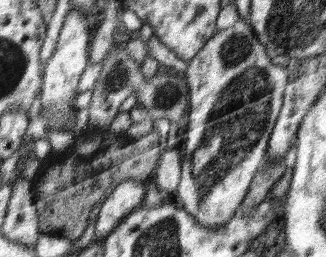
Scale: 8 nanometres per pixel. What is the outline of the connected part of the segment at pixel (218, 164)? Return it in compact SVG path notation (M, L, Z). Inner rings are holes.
M238 19L236 24L228 29L218 31L209 38L209 41L197 52L196 56L188 60L188 68L185 72L185 79L187 80L187 87L189 88L189 106L185 115L185 122L187 126L186 140L183 142L184 154L181 155L181 179L177 189L173 193L176 203L184 210L189 211L198 223L209 228L223 228L228 224L228 220L234 216L236 208L238 208L242 201L245 200L246 194L249 193L250 185L253 184L253 178L256 176L258 169L265 160L268 140L276 119L278 118L281 106L284 102L285 90L289 84L290 72L286 67L273 65L270 61L266 46L256 37L255 31L251 23L246 19Z

